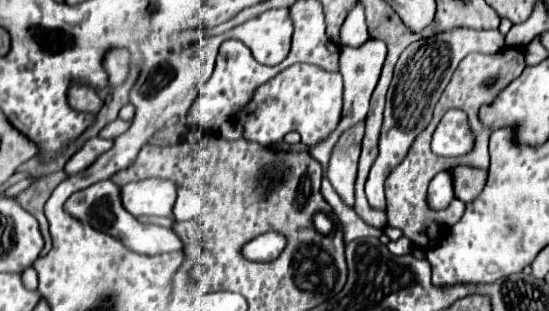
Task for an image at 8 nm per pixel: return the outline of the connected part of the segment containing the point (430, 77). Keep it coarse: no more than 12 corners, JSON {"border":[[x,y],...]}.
{"border":[[452,28],[412,42],[388,88],[378,156],[366,180],[384,210],[384,180],[458,62],[506,46],[498,30]]}

